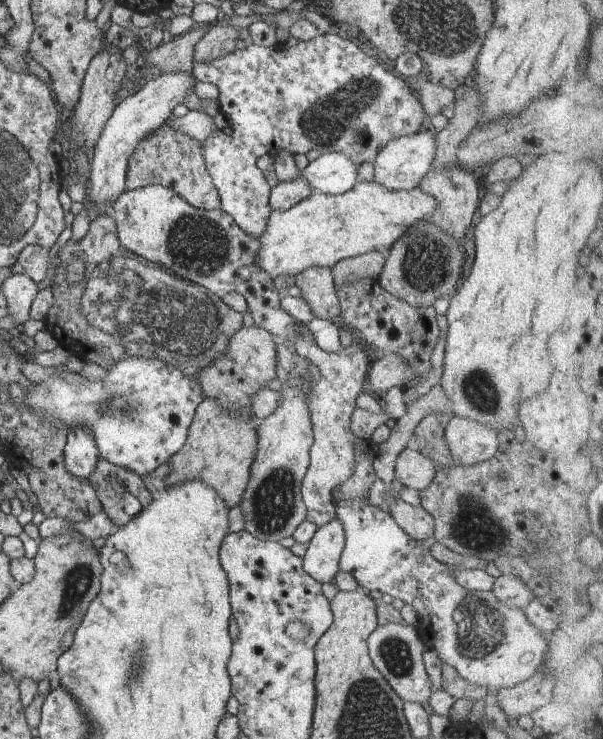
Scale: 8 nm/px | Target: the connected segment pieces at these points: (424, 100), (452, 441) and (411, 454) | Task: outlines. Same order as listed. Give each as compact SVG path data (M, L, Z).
M417 77L411 78L410 82L427 116L432 117L440 113L444 107L454 105L455 95L453 88L432 83L430 79L426 82L421 82Z
M454 415L445 428L443 439L449 448L451 456L461 460L462 466L471 469L478 462L484 462L484 460L494 461L494 456L498 452L499 445L497 434L498 432L486 425L481 425L472 419L465 419Z
M406 447L396 459L395 480L404 487L421 491L430 486L435 470L435 462L420 451Z

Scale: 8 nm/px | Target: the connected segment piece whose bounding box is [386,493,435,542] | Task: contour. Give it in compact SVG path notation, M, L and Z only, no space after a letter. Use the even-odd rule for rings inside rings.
M389 493L386 500L394 520L406 531L410 539L420 542L434 534L434 517L424 507L410 505L400 497L392 497Z

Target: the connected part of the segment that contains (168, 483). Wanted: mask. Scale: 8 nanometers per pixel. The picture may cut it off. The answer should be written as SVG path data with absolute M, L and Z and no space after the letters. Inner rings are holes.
M204 399L196 407L193 423L190 425L184 446L169 458L170 472L160 486L168 488L188 481L202 481L216 491L224 506L230 510L232 507L237 506L246 488L249 470L255 459L256 445L257 430L253 428L250 414L242 415L218 405L212 399Z

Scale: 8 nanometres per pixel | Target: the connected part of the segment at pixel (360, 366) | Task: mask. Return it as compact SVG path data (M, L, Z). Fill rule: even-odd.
M300 326L305 330L300 333L295 341L295 350L298 355L302 355L308 361L312 362L320 369L321 378L314 384L307 396L307 405L309 408L311 423L313 424L313 445L309 452L309 465L301 484L301 493L303 494L304 504L307 506L307 519L317 526L325 525L330 522L335 514L336 501L333 499L333 489L338 484L345 483L352 475L355 469L355 445L357 438L350 431L350 416L356 406L356 398L362 390L366 390L366 380L368 371L368 357L364 350L350 353L345 352L326 352L322 350L313 339L306 327Z

